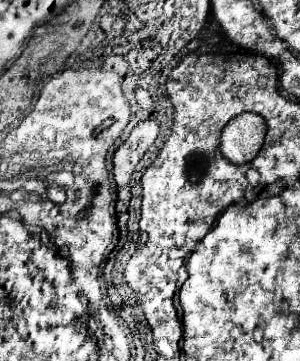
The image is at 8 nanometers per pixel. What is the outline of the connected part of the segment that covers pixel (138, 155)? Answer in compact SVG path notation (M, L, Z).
M142 121L134 127L130 137L124 145L118 147L114 153L114 179L118 185L118 201L116 201L116 213L122 217L126 215L128 203L130 203L130 175L136 167L136 163L142 159L146 149L156 141L160 131L160 125L156 121Z

